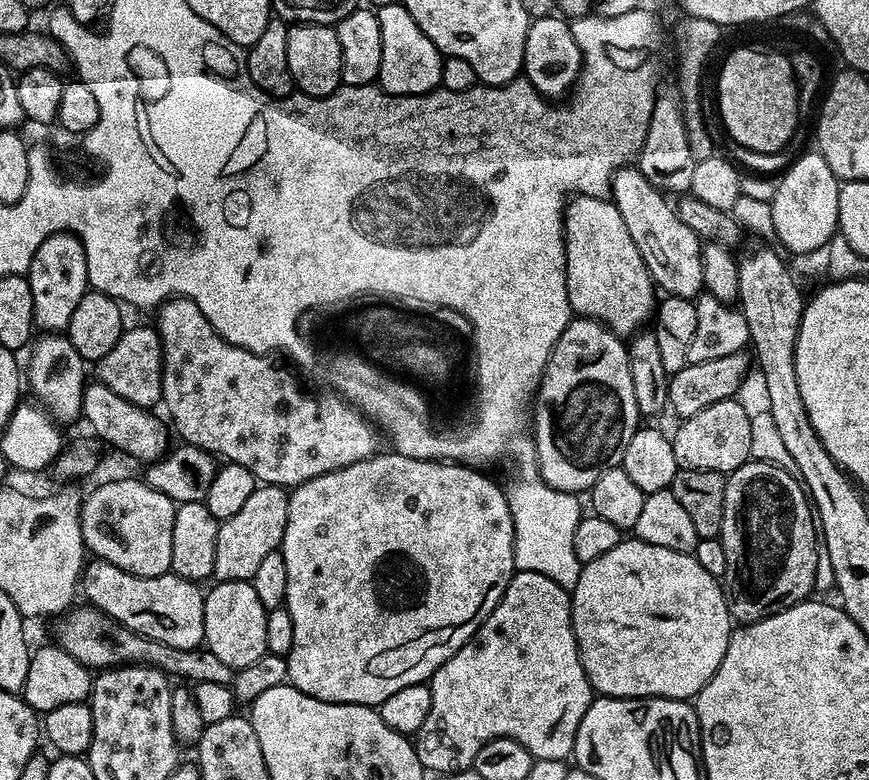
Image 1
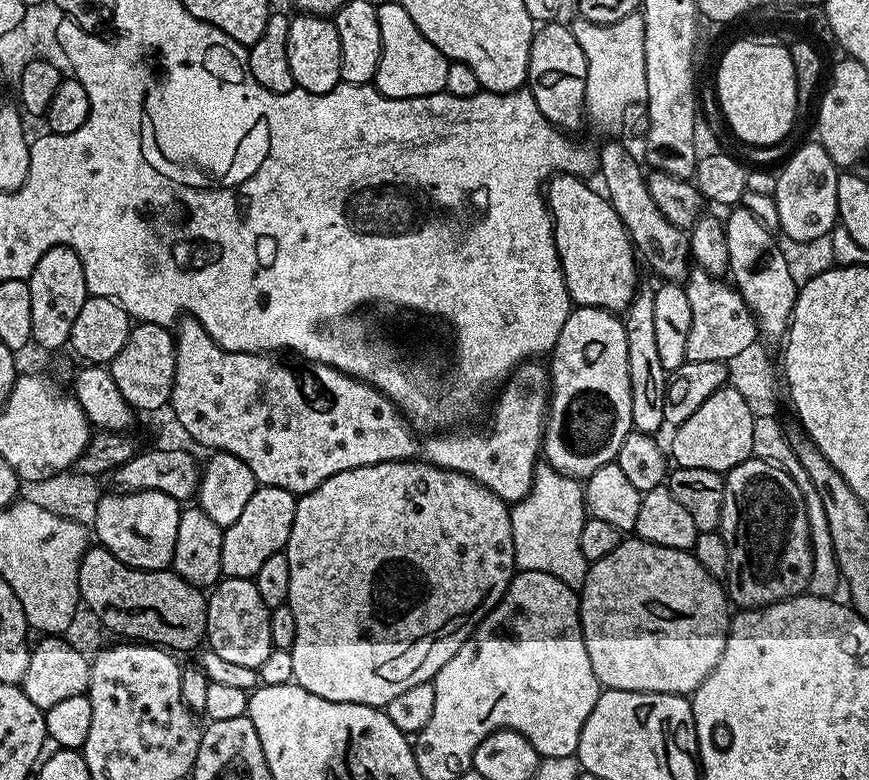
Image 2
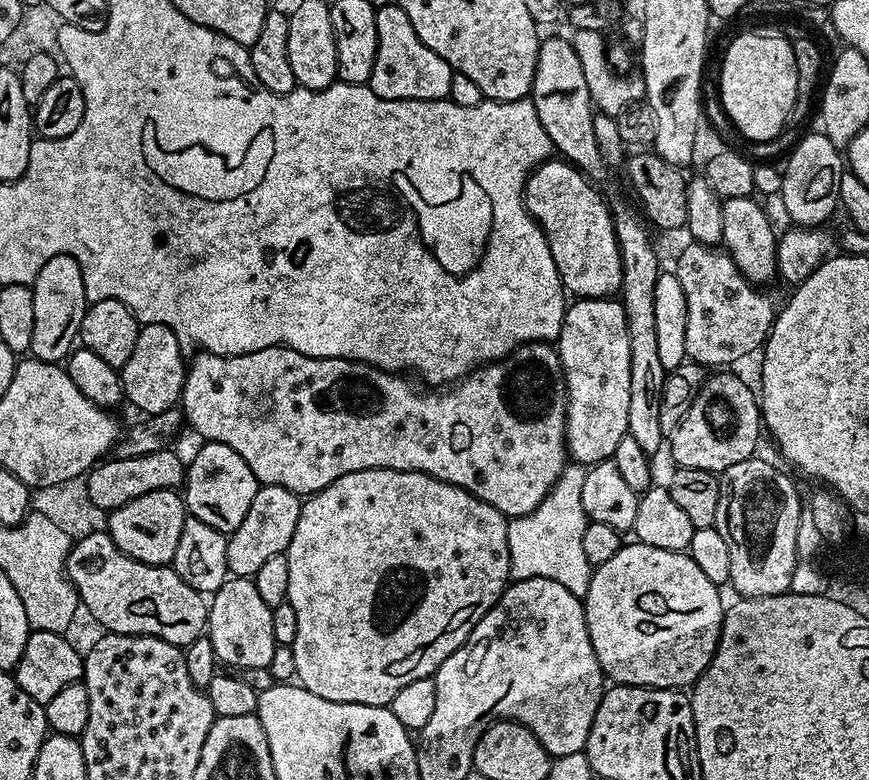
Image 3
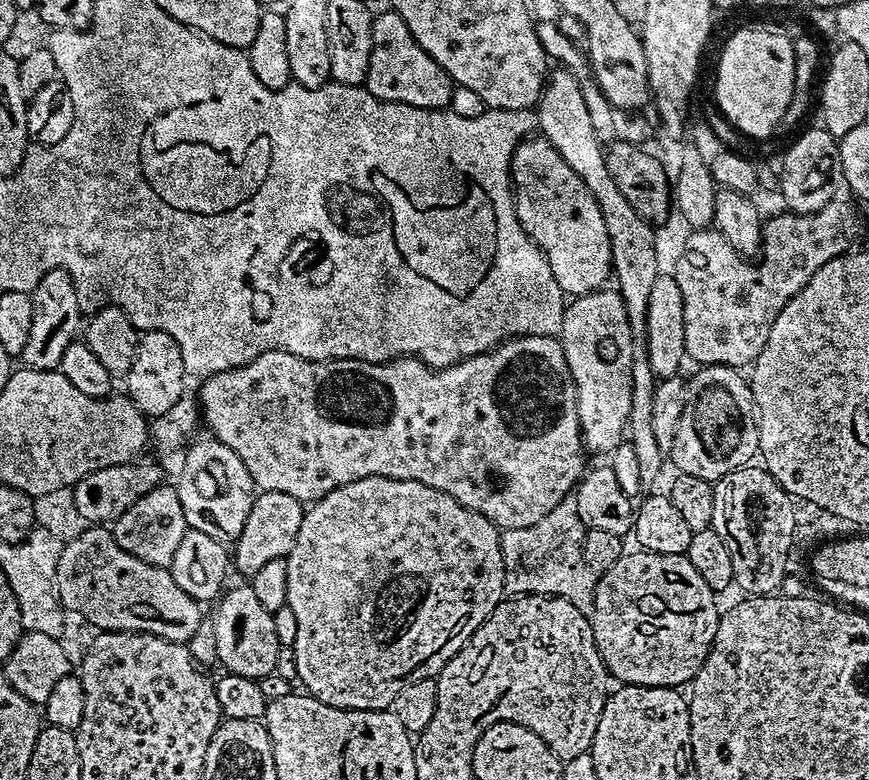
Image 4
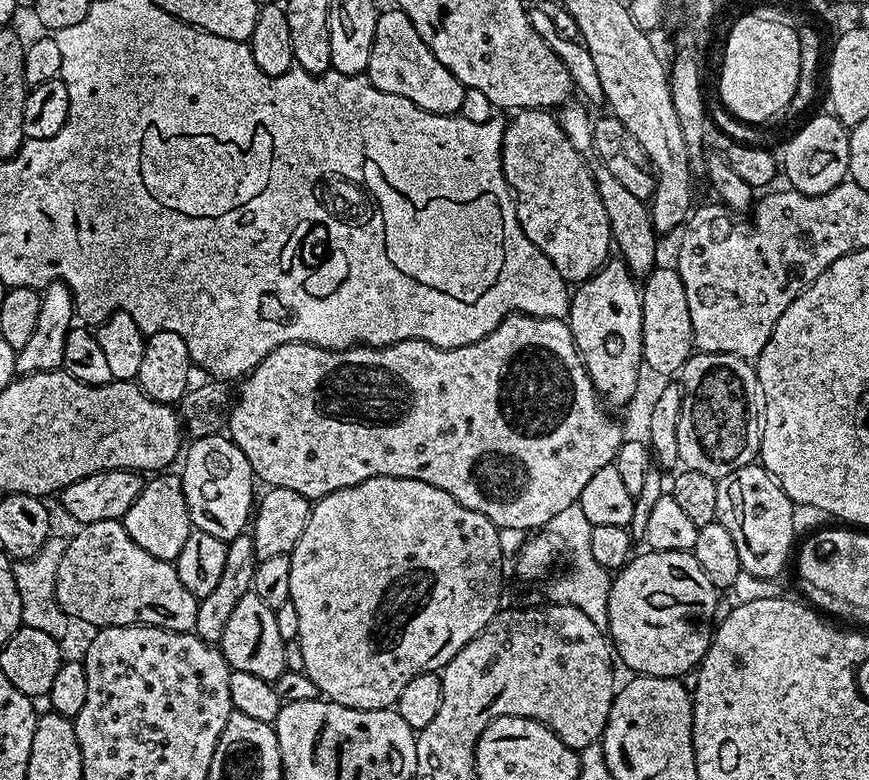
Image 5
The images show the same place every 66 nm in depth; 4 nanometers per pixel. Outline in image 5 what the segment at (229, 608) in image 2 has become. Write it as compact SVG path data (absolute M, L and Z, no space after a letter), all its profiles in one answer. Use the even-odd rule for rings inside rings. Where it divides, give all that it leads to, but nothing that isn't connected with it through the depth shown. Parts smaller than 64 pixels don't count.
M249 590L245 596L238 598L238 606L234 606L230 622L226 622L226 630L218 647L233 672L254 674L263 680L276 682L287 669L284 643L282 634L278 632L276 609L262 602L262 598L258 598L255 591Z

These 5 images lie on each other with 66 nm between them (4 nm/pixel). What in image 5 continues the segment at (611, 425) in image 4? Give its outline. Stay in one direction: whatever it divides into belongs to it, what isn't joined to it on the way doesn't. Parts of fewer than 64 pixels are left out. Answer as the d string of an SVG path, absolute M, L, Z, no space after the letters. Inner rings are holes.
M612 258L604 267L597 270L589 280L583 281L580 288L571 293L566 322L574 334L576 349L584 360L593 386L605 401L612 404L624 404L636 392L636 383L640 380L644 343L642 342L642 314L644 302L637 277L632 275L623 259Z

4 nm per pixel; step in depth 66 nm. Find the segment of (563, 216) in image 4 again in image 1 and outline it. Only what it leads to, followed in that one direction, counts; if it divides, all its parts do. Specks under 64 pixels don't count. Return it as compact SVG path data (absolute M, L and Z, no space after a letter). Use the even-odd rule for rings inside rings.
M576 194L565 203L564 257L568 301L577 317L597 320L621 338L631 337L653 319L658 289L611 199Z

